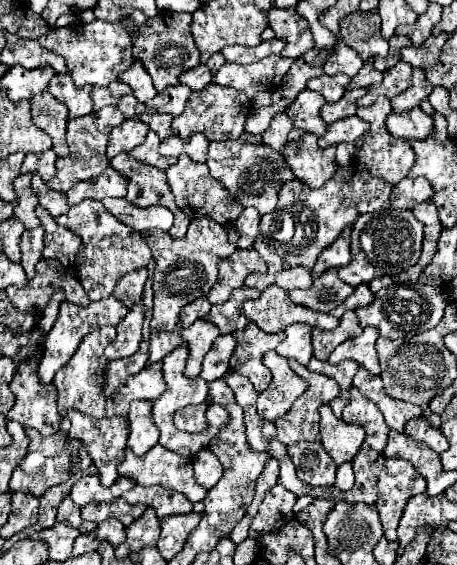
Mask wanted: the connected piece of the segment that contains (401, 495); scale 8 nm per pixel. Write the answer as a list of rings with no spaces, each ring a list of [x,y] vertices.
[[[385,459],[385,467],[379,473],[379,501],[375,503],[381,523],[383,523],[383,531],[387,541],[395,541],[397,539],[397,523],[401,519],[401,513],[409,501],[409,497],[417,495],[417,493],[425,493],[425,479],[415,471],[415,467],[405,461],[405,459]]]

